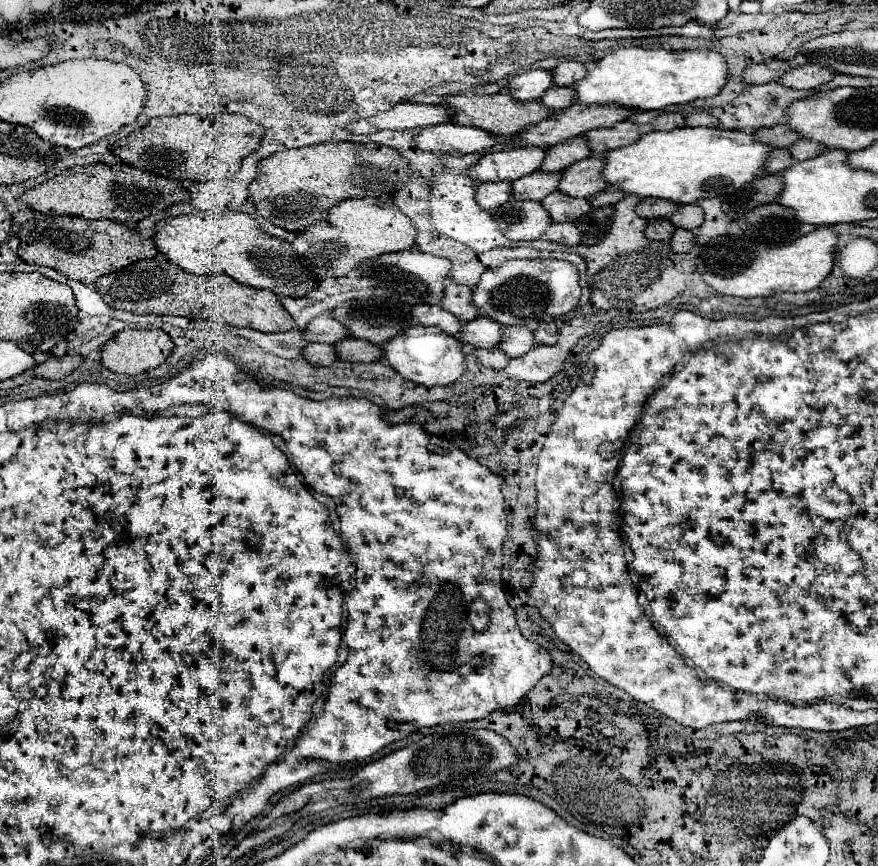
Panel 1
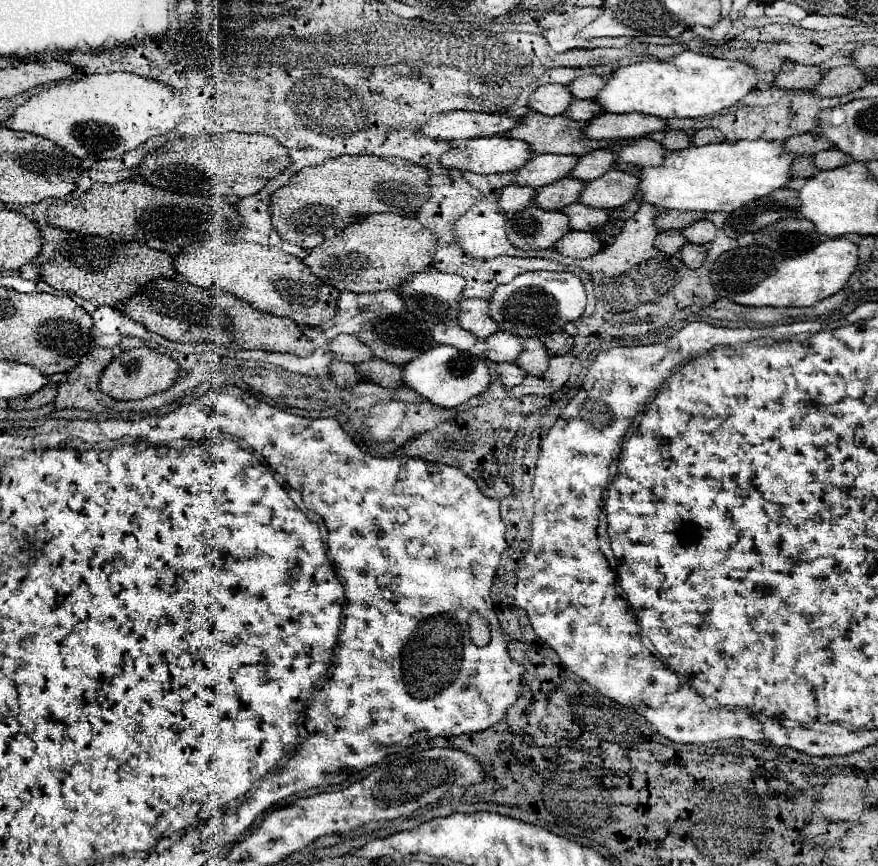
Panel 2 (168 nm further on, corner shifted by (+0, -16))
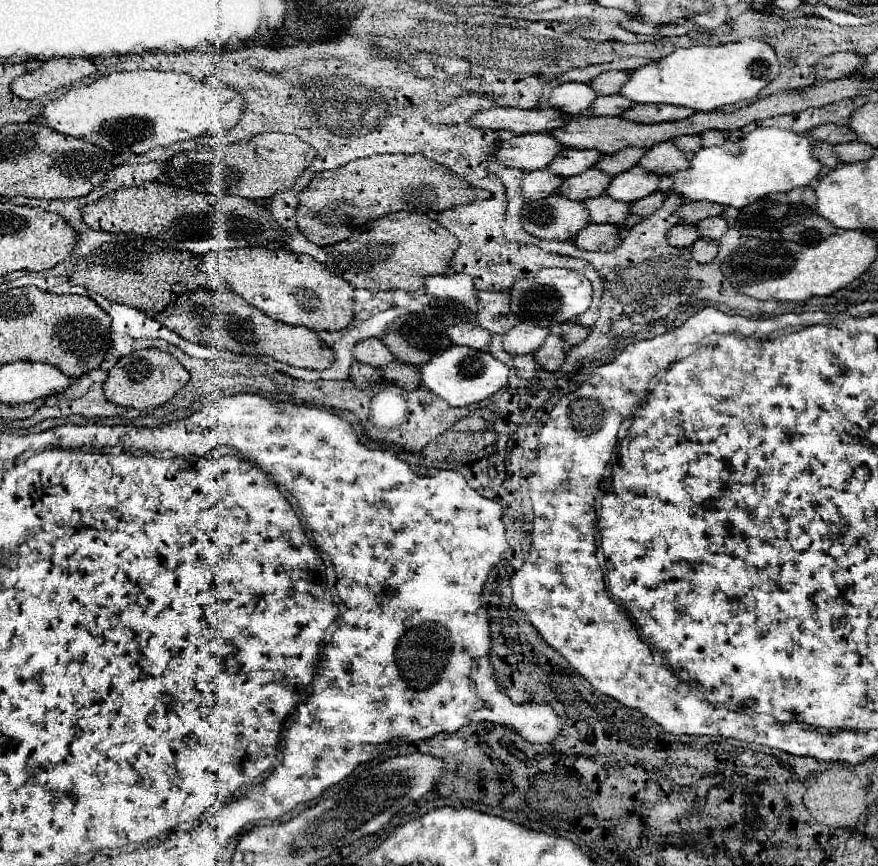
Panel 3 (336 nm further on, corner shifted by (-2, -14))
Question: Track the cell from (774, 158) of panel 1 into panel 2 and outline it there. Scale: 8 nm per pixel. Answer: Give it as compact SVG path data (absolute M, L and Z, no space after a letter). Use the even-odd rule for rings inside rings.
M796 156L792 176L794 176L794 178L810 178L810 176L814 176L814 174L816 174L814 156Z

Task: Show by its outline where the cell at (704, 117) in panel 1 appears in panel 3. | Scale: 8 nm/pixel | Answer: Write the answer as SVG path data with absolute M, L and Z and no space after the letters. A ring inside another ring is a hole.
M708 130L704 134L700 134L702 138L702 146L718 146L718 144L724 144L728 140L730 132L724 132L724 130Z

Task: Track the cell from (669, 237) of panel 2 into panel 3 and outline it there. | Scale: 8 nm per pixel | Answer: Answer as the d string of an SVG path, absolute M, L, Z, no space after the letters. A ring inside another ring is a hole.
M676 224L668 230L668 244L676 248L688 248L700 238L696 224Z

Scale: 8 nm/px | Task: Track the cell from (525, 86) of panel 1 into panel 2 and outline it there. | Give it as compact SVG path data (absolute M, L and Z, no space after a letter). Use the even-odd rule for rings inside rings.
M544 84L532 92L528 108L532 108L534 112L546 114L546 116L558 116L558 114L566 114L572 100L574 96L570 92L570 86Z

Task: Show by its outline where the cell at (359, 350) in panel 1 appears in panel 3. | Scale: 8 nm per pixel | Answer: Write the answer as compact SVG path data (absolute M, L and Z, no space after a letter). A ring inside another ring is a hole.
M390 362L390 366L382 366L382 376L392 382L398 384L404 390L416 390L420 386L420 376L418 376L418 368L412 364L402 364L402 362Z

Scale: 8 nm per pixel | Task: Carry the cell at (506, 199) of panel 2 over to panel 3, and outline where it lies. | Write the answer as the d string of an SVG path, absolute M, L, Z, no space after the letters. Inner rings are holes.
M544 168L544 170L526 172L520 182L520 190L526 200L540 200L554 194L560 184L562 184L562 178Z

